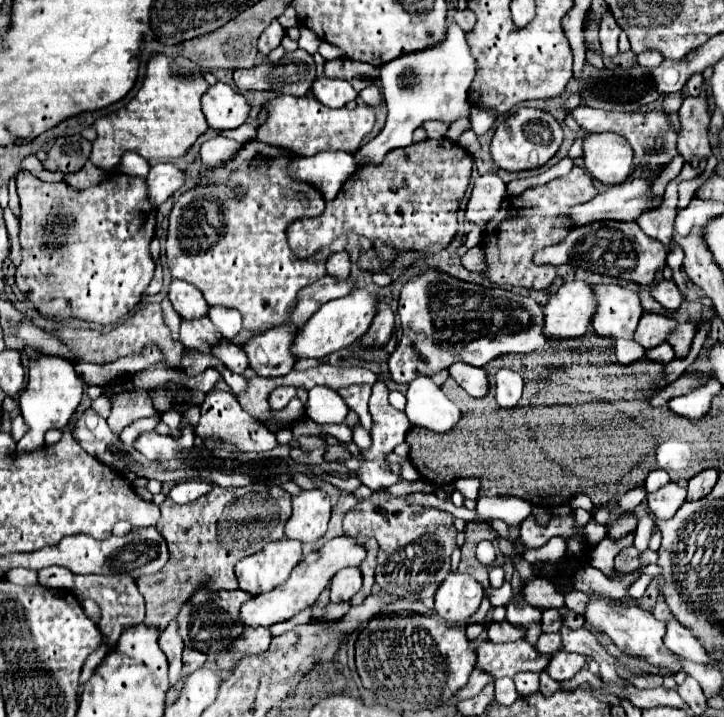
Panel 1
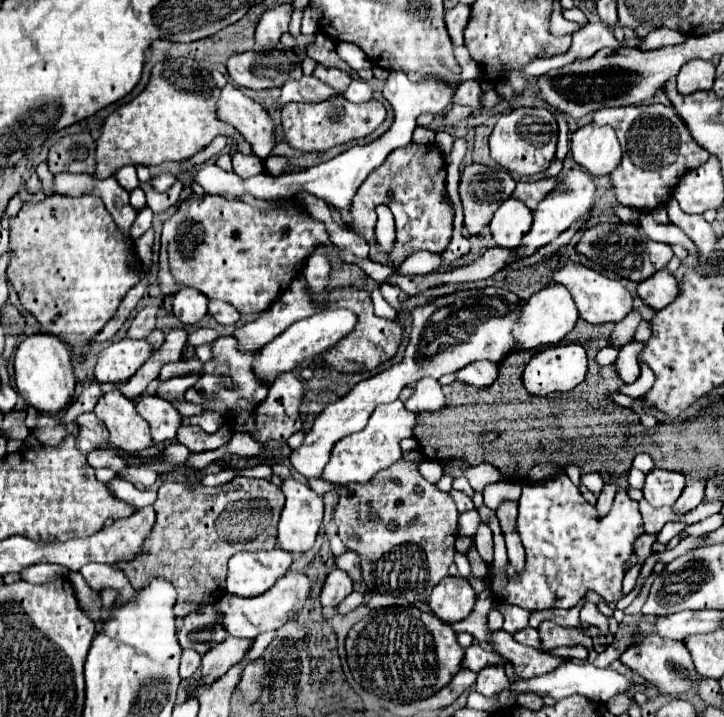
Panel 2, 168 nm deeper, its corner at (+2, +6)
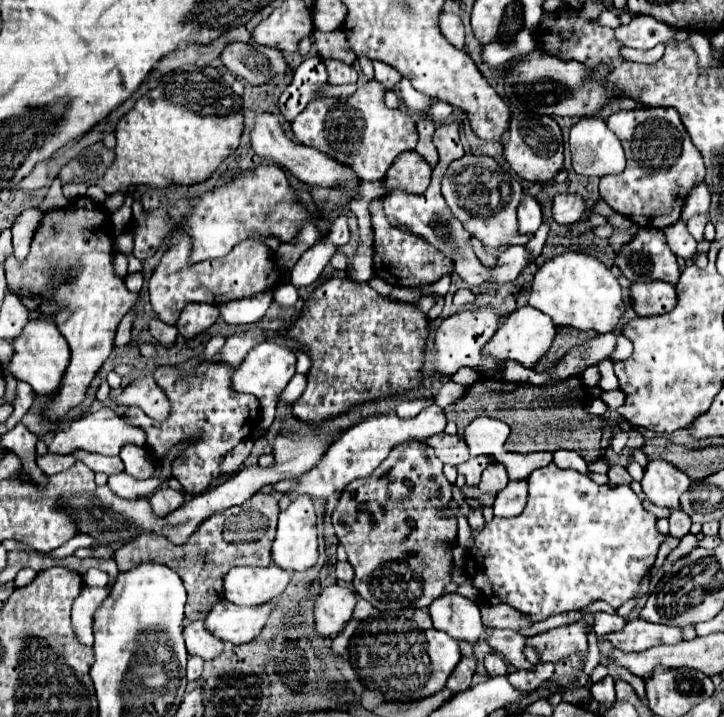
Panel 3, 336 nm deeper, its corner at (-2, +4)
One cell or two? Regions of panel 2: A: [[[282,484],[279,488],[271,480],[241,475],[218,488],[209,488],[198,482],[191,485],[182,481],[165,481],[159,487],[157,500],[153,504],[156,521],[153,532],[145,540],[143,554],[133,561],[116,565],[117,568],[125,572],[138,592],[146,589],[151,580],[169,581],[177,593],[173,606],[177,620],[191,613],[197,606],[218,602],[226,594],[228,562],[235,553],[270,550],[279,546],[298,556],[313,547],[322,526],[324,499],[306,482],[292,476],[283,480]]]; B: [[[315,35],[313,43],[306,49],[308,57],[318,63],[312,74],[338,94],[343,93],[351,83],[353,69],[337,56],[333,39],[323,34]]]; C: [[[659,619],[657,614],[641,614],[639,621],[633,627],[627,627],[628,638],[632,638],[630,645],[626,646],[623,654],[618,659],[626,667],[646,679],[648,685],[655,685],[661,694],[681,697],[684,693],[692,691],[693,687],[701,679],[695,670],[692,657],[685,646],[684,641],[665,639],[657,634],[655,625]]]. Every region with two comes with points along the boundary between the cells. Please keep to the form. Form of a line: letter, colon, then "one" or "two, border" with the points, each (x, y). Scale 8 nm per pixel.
A: two, border (280, 488), (285, 500), (277, 522), (276, 541), (278, 545)
B: two, border (317, 64), (341, 68), (350, 74)
C: one

